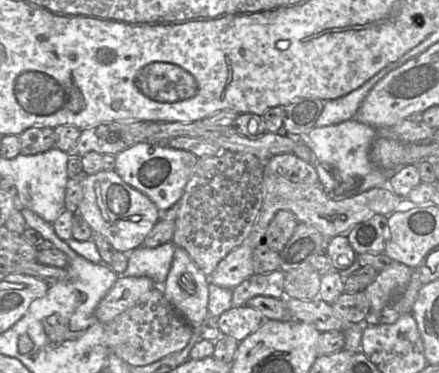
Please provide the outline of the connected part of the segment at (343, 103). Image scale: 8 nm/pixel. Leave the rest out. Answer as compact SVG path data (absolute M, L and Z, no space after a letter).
M397 59L383 67L357 89L341 97L325 101L323 110L316 121L316 127L334 125L356 118L363 100L374 85L389 72L403 64L402 59Z

